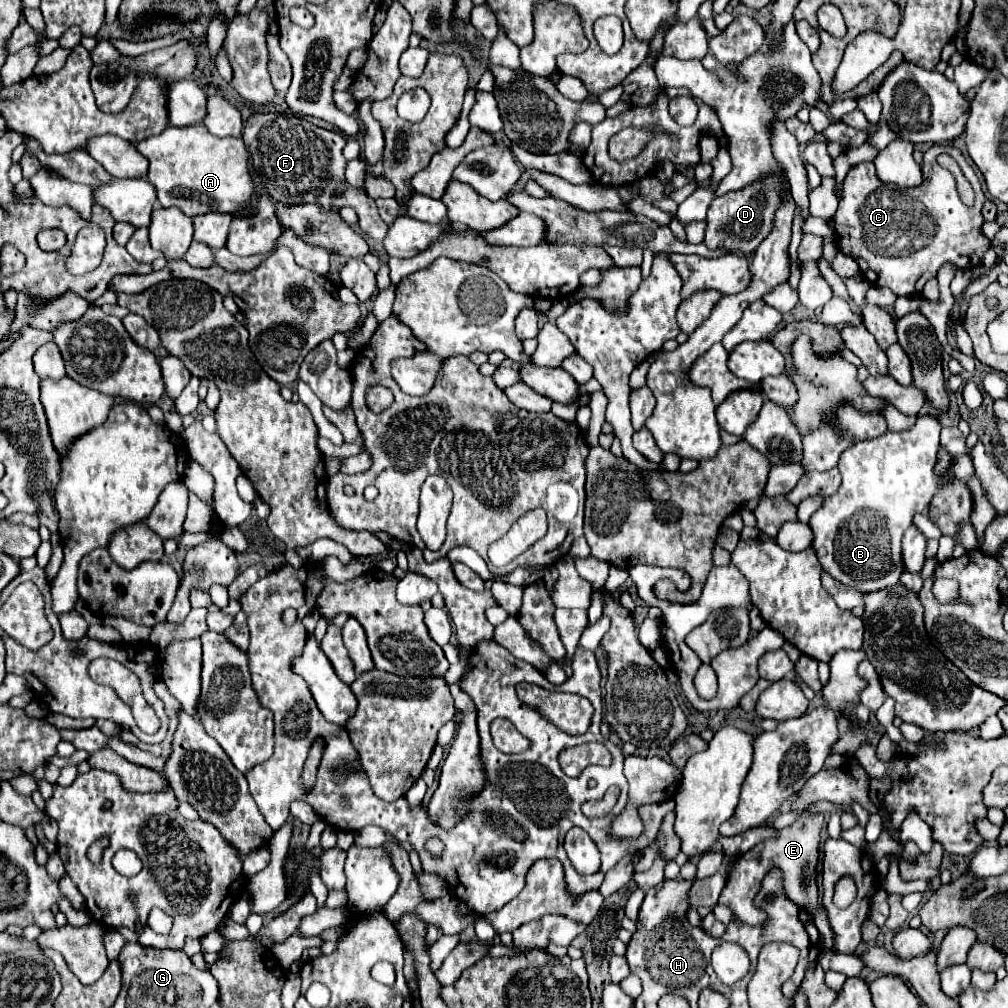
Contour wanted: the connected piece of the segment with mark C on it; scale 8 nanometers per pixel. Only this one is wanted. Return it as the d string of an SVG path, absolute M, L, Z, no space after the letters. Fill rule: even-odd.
M932 146L924 154L922 172L922 186L898 188L878 180L872 162L862 162L848 172L844 180L844 198L834 214L838 248L858 262L866 280L876 286L890 288L896 296L920 296L924 284L934 278L944 264L952 264L956 268L980 266L984 252L992 244L982 234L984 218L980 210L986 196L978 176L962 152L952 146ZM944 152L958 158L960 170L972 184L976 194L976 204L972 208L962 204L954 176L938 166L936 158Z

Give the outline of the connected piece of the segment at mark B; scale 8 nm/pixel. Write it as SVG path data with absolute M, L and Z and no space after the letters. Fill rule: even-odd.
M920 414L916 418L916 424L904 432L886 432L884 436L864 440L842 452L842 484L832 496L824 498L820 512L814 512L814 516L810 518L810 528L814 530L812 548L816 550L820 564L824 564L824 572L864 594L894 586L898 582L900 574L904 572L902 536L912 524L914 514L922 512L936 492L934 464L940 444L940 428L942 426L936 416Z

